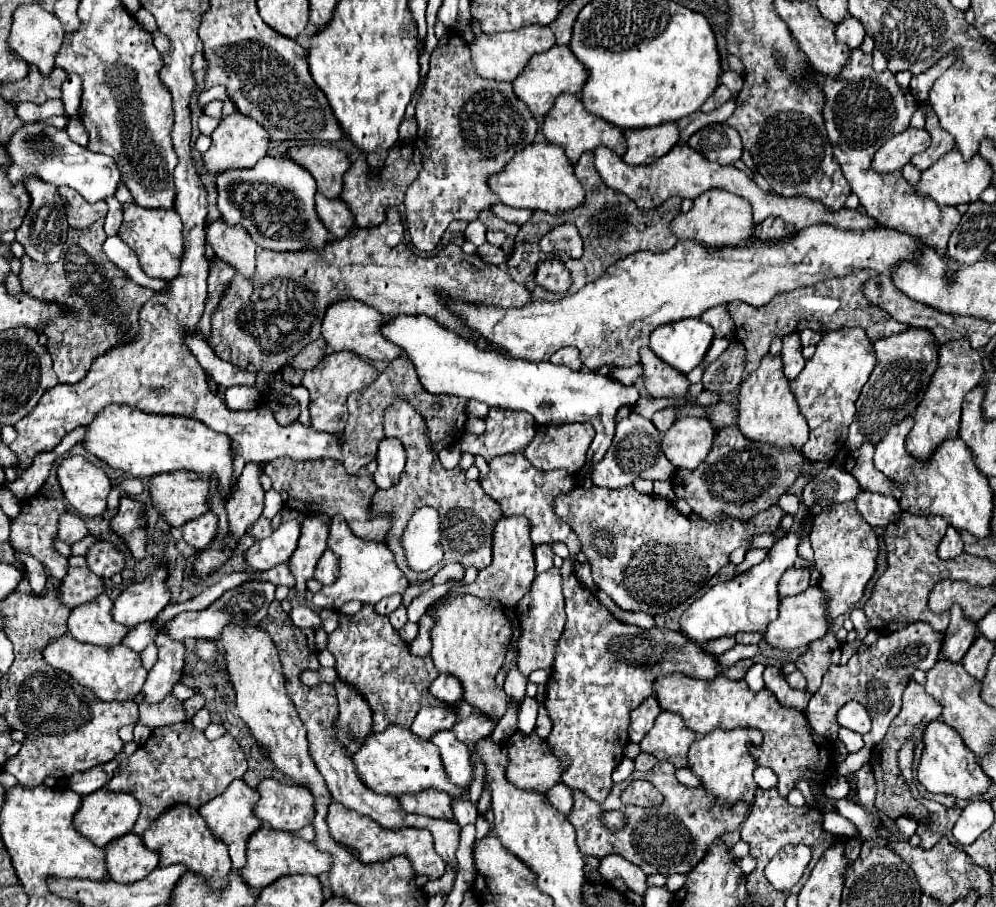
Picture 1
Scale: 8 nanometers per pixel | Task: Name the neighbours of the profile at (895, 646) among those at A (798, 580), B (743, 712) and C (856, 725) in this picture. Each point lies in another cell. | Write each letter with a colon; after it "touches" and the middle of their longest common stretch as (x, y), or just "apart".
A: apart
B: touches (815, 730)
C: touches (862, 706)

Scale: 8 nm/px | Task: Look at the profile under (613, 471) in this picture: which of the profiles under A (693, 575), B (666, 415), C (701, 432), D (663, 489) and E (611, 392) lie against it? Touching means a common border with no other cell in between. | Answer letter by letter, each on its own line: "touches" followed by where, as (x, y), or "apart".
A: touches (612, 488)
B: touches (655, 427)
C: touches (664, 454)
D: touches (661, 479)
E: touches (608, 447)

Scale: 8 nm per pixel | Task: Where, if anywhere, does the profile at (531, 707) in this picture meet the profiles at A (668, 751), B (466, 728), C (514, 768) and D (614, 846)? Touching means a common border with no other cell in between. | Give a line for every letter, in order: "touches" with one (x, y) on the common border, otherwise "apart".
A: apart
B: apart
C: touches (523, 733)
D: apart

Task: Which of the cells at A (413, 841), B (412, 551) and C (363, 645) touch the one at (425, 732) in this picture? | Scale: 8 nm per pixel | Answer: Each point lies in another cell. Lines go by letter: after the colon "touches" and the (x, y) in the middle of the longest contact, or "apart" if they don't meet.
A: apart
B: apart
C: touches (418, 711)

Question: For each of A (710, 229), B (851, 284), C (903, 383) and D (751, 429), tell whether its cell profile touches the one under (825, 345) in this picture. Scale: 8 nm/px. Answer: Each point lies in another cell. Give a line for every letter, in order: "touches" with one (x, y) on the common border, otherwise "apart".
A: apart
B: touches (852, 327)
C: touches (860, 393)
D: touches (800, 414)

